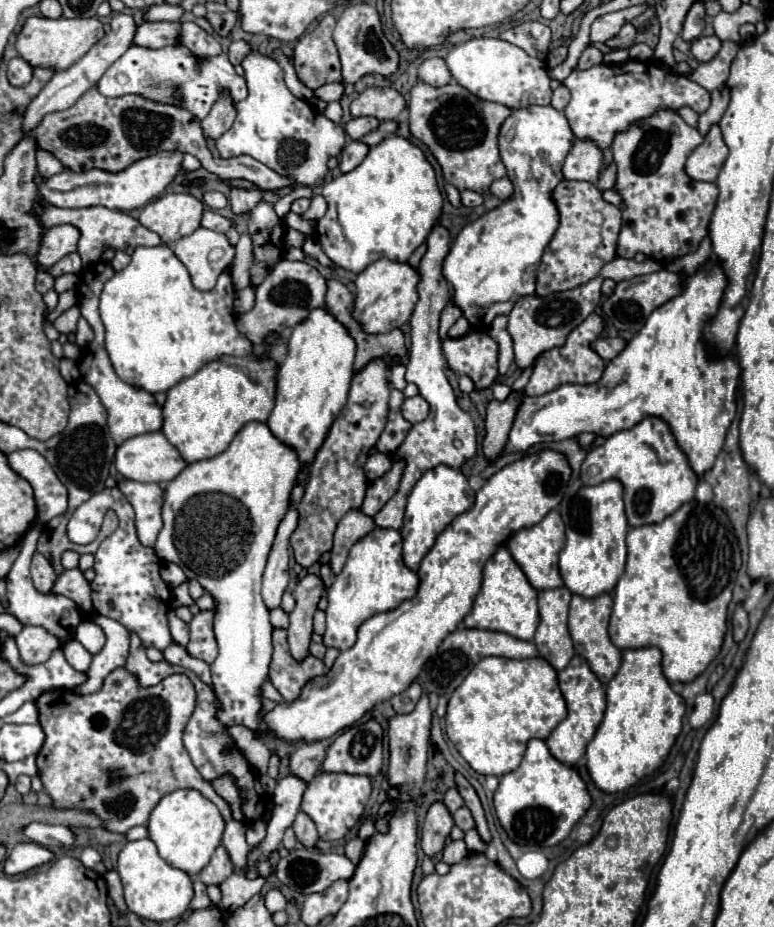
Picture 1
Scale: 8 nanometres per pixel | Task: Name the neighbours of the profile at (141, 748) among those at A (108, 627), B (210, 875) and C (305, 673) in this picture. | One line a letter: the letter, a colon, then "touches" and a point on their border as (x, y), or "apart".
A: touches (101, 685)
B: touches (229, 856)
C: apart

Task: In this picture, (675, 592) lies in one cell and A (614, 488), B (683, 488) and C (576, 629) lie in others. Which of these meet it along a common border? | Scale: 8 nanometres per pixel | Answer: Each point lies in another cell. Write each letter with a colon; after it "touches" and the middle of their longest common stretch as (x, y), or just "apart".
A: touches (625, 560)
B: touches (663, 519)
C: touches (608, 626)

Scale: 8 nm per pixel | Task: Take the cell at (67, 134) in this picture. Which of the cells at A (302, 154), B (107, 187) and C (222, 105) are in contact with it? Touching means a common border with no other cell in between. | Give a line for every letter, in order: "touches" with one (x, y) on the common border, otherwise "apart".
A: touches (262, 163)
B: touches (123, 168)
C: touches (202, 131)

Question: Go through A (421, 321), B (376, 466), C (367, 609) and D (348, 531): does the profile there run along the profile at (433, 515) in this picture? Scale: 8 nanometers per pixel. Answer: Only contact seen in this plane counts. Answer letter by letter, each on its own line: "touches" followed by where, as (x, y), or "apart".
A: touches (418, 480)
B: apart
C: touches (401, 554)
D: apart

